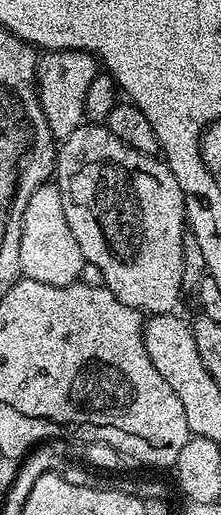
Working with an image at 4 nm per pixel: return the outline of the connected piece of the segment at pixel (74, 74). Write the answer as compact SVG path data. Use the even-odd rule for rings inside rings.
M51 49L39 56L36 67L38 102L44 111L44 119L48 119L52 135L59 142L66 141L68 135L72 135L72 131L79 129L86 121L84 95L88 95L88 87L99 71L98 58L82 49Z

